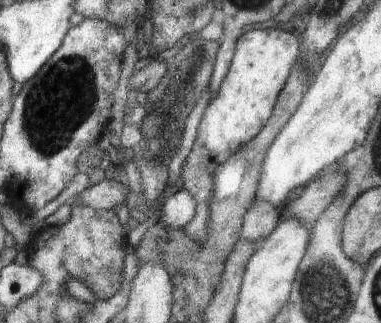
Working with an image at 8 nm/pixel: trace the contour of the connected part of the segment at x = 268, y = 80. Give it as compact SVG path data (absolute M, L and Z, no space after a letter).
M278 28L246 32L235 44L230 68L217 95L203 112L192 150L183 162L181 183L194 197L197 206L194 218L185 227L191 239L202 242L207 238L209 204L214 190L213 172L240 147L247 146L266 126L290 70L299 60L300 51L301 42L296 36Z

